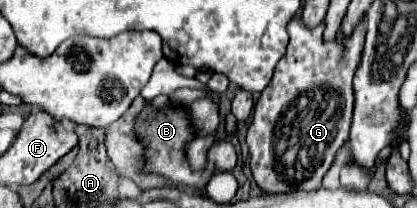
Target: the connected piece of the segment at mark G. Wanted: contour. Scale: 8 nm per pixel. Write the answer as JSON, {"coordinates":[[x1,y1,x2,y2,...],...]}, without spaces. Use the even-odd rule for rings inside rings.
{"coordinates":[[294,18,288,24,288,50,278,60,274,68,274,76,270,84,262,90,258,104,254,108,252,124,248,128,246,142,250,146,250,168,254,174,256,184,264,192,290,192,290,190,314,190,320,188,322,176,332,166,336,150,348,140,352,108,354,108,354,92,352,92,352,78,356,66,360,62,364,34,366,28,358,26,348,42,338,32,334,42,322,40,322,24,314,30,308,30,300,18]]}

